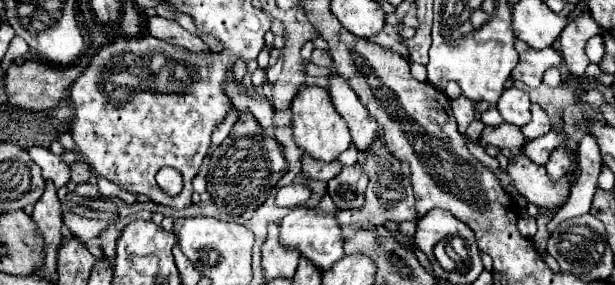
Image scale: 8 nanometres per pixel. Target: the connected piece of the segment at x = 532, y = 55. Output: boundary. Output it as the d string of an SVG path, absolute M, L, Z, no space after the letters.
M516 40L516 50L520 54L520 60L512 70L512 76L514 80L528 84L530 88L536 88L542 82L542 74L546 68L560 66L562 62L562 56L558 56L558 52L552 46L544 50L534 50L526 42Z

